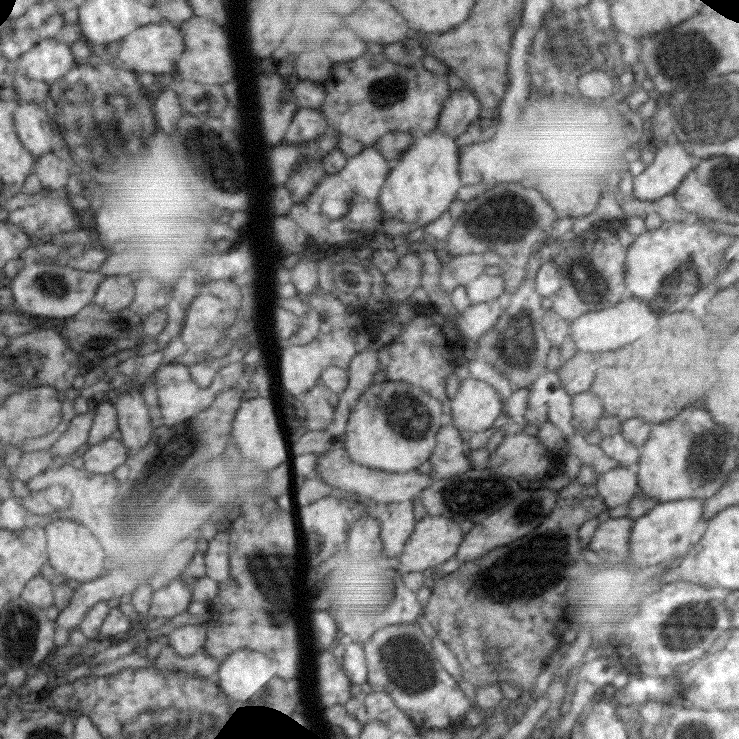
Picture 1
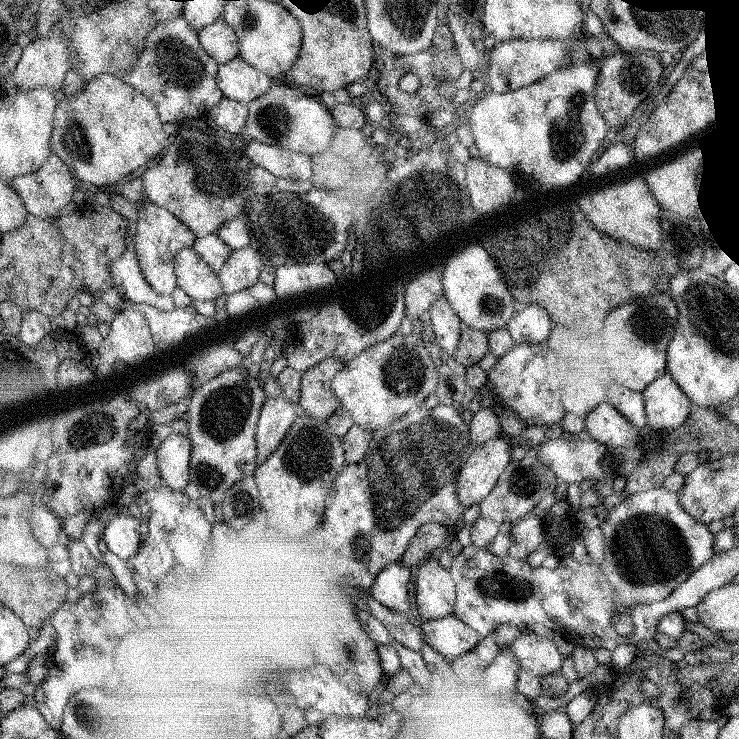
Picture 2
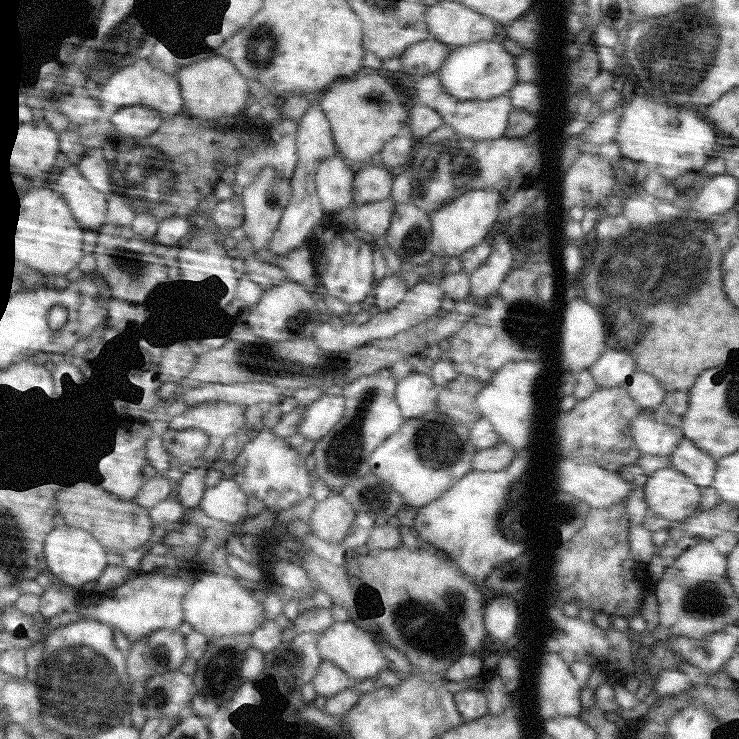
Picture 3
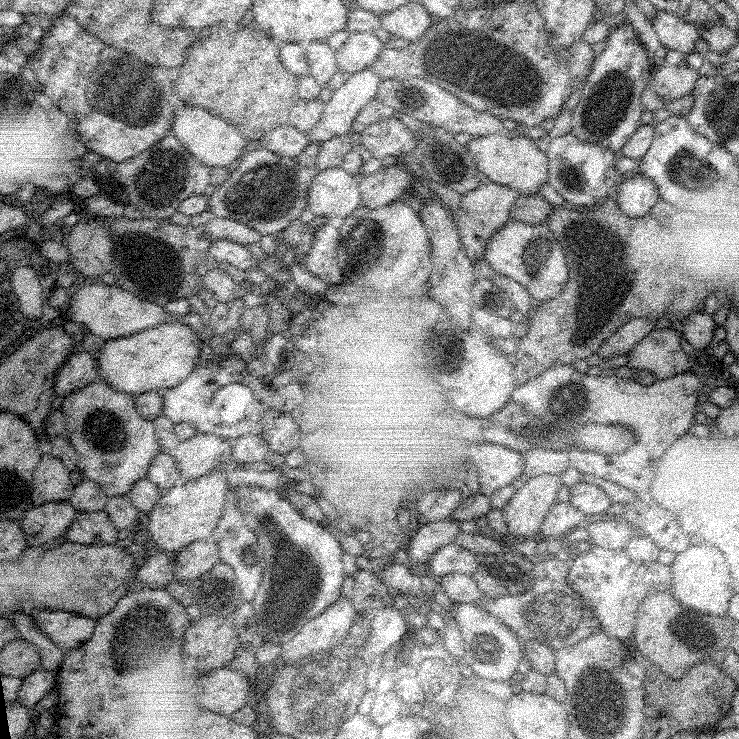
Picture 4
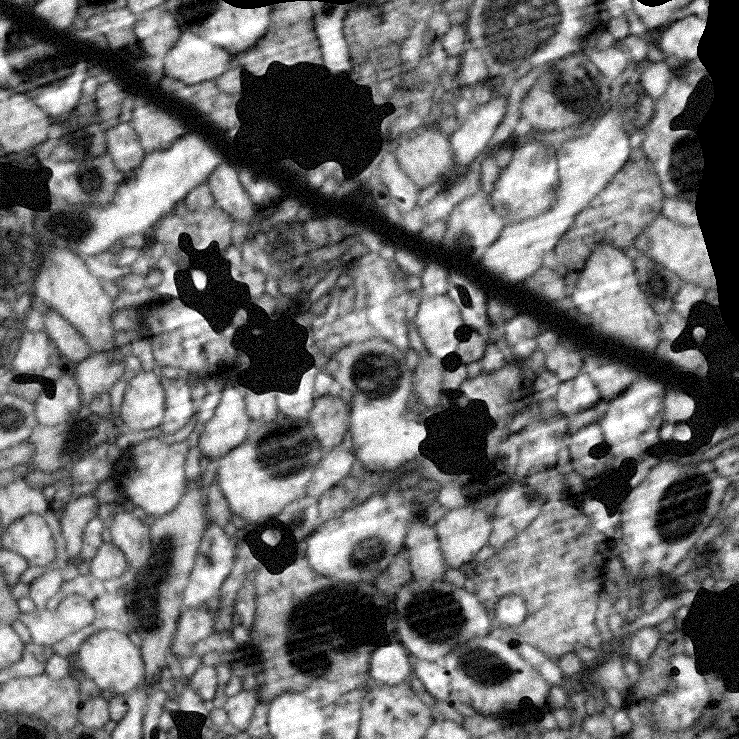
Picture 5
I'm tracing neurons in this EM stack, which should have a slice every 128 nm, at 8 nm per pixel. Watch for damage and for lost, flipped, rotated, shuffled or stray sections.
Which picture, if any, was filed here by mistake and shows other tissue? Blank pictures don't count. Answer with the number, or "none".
none

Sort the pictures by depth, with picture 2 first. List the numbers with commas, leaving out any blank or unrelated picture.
2, 3, 5, 1, 4

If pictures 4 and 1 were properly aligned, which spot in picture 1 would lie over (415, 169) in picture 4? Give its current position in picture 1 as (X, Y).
(470, 466)

